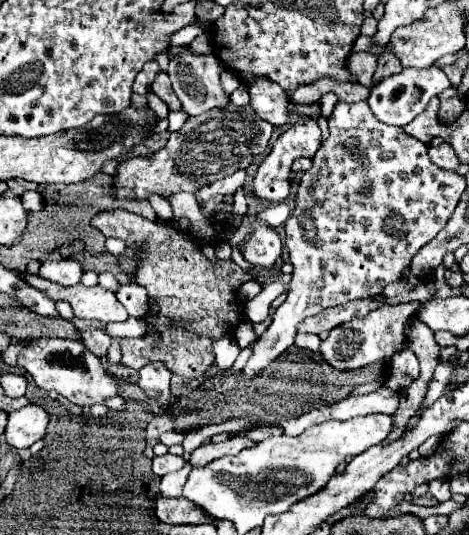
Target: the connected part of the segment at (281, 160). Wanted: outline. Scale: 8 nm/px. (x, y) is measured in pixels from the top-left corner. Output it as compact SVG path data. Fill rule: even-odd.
M302 115L288 131L284 131L278 141L274 143L272 151L266 155L266 159L260 163L258 173L254 177L254 195L260 199L268 199L268 201L282 201L288 197L290 193L290 167L298 157L312 157L318 147L320 147L320 139L322 139L322 131L318 127L318 123L308 117Z

